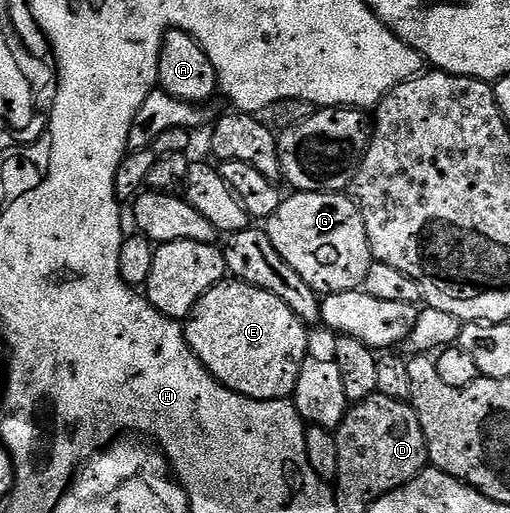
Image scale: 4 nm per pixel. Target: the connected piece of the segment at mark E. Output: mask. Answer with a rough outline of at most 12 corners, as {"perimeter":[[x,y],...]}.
{"perimeter":[[224,278],[193,306],[188,346],[229,390],[288,399],[308,325]]}

